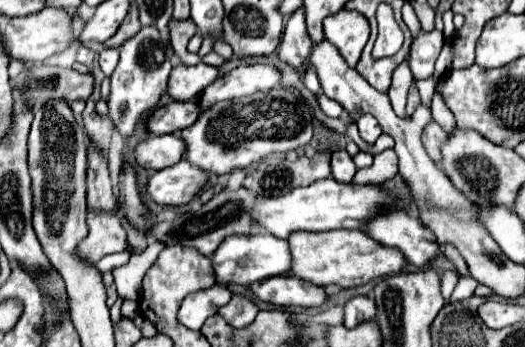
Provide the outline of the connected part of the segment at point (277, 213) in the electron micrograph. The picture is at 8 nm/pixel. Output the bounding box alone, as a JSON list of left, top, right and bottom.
[253,177,393,239]

